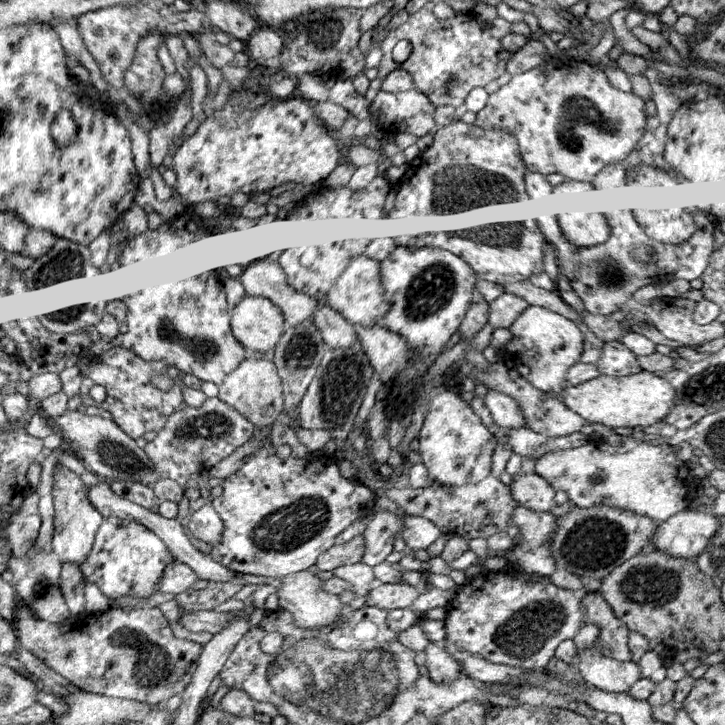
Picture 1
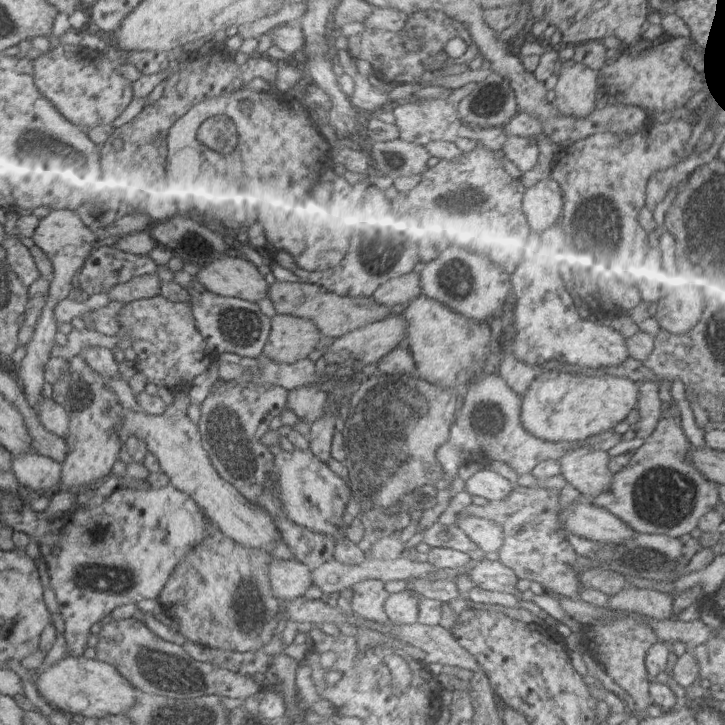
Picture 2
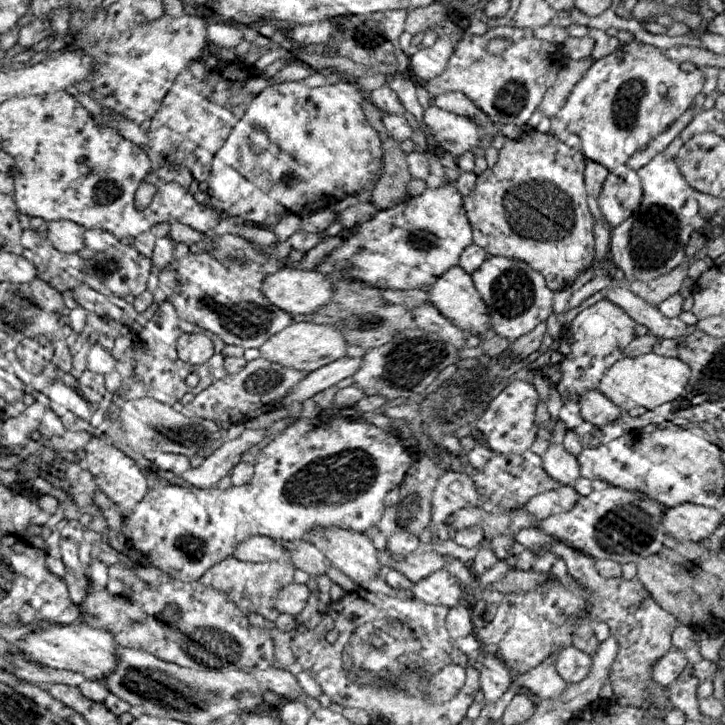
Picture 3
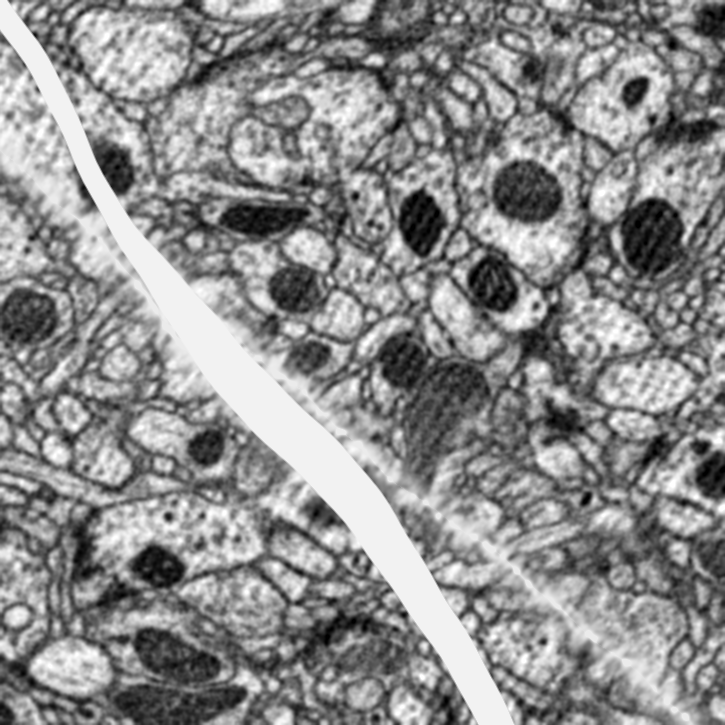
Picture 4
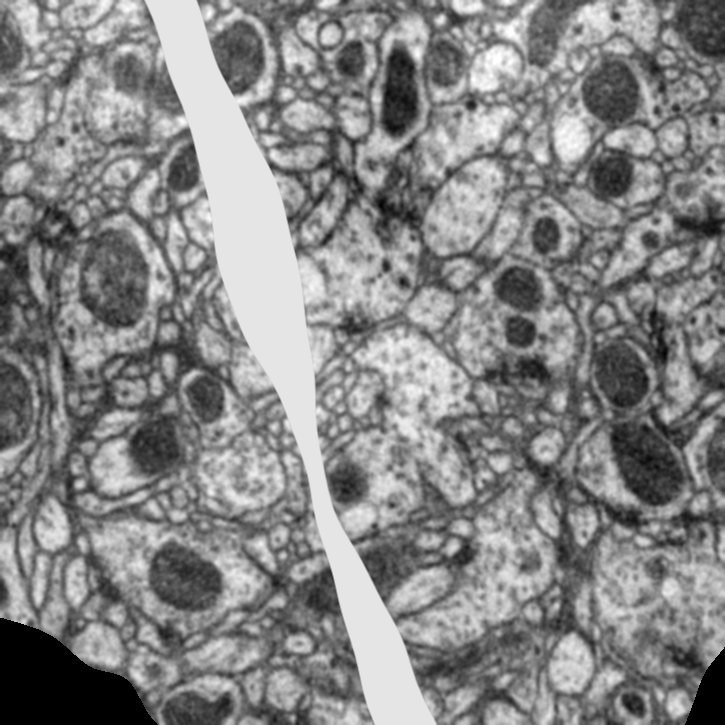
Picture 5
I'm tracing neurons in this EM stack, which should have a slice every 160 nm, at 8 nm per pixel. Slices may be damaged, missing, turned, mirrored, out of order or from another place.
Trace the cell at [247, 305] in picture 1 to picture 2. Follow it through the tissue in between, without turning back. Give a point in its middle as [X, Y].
[232, 278]

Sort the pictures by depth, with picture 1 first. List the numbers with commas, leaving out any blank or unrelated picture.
1, 3, 4, 2, 5

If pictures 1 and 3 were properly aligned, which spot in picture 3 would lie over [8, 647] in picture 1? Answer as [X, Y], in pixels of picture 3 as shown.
[67, 608]

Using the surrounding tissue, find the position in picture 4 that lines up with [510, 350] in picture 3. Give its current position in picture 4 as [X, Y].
[494, 354]

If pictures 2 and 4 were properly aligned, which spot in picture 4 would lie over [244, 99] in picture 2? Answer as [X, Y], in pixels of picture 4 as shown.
[321, 74]

